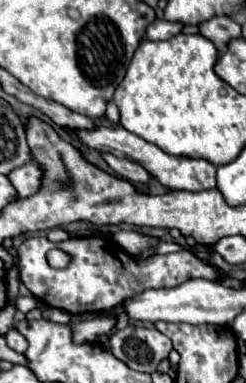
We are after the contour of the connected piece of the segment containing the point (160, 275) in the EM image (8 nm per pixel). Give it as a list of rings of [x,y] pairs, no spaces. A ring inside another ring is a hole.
[[[30,235],[18,245],[16,251],[18,251],[20,279],[32,291],[32,295],[40,299],[44,305],[62,309],[70,315],[108,309],[146,289],[170,289],[182,285],[190,277],[206,275],[206,279],[216,279],[218,283],[224,279],[218,267],[198,259],[190,251],[150,255],[146,259],[138,259],[120,249],[120,245],[116,245],[110,237],[98,237],[98,235],[72,237],[62,243],[52,243],[46,239],[46,235]],[[54,247],[60,247],[74,257],[66,269],[52,269],[48,265],[46,253]]]

